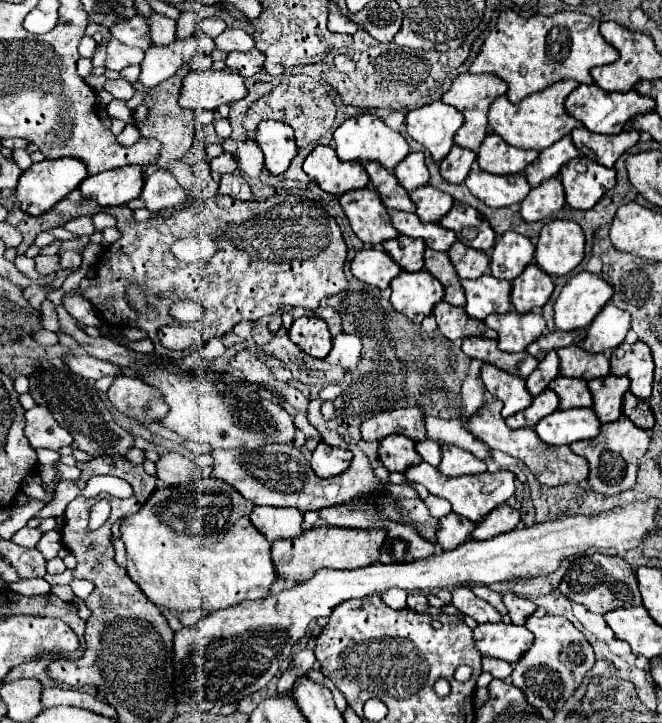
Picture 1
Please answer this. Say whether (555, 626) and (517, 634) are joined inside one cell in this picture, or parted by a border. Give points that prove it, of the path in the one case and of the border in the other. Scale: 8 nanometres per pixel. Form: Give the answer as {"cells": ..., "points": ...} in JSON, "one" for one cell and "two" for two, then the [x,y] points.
{"cells":"two","points":[[514,664],[534,641],[533,633],[524,625]]}

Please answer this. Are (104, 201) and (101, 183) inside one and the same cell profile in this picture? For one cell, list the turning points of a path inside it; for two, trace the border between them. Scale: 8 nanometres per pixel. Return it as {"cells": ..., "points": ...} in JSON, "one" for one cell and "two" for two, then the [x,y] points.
{"cells":"one","points":[[101,192]]}

